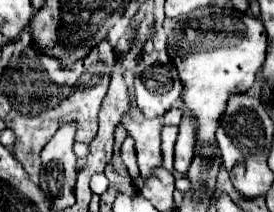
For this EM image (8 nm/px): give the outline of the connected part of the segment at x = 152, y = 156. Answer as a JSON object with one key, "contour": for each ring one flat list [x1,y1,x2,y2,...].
{"contour":[[130,99,130,111,120,119,128,135,136,143,136,157,138,157,138,169,144,175,150,175,152,167,162,163,160,155,160,121,144,121,140,109,136,109,134,101]]}

